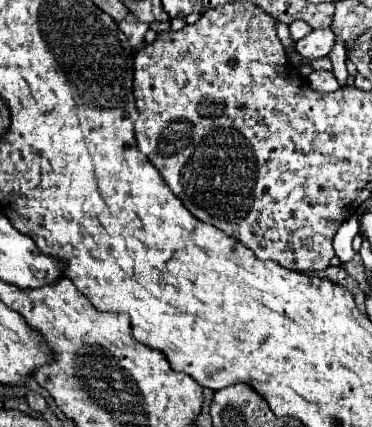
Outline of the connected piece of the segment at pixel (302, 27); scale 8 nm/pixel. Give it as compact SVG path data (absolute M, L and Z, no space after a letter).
M300 20L290 24L290 36L292 36L292 40L294 40L294 42L296 42L298 38L304 38L310 30L312 30L312 28L310 28L306 22L300 22Z

